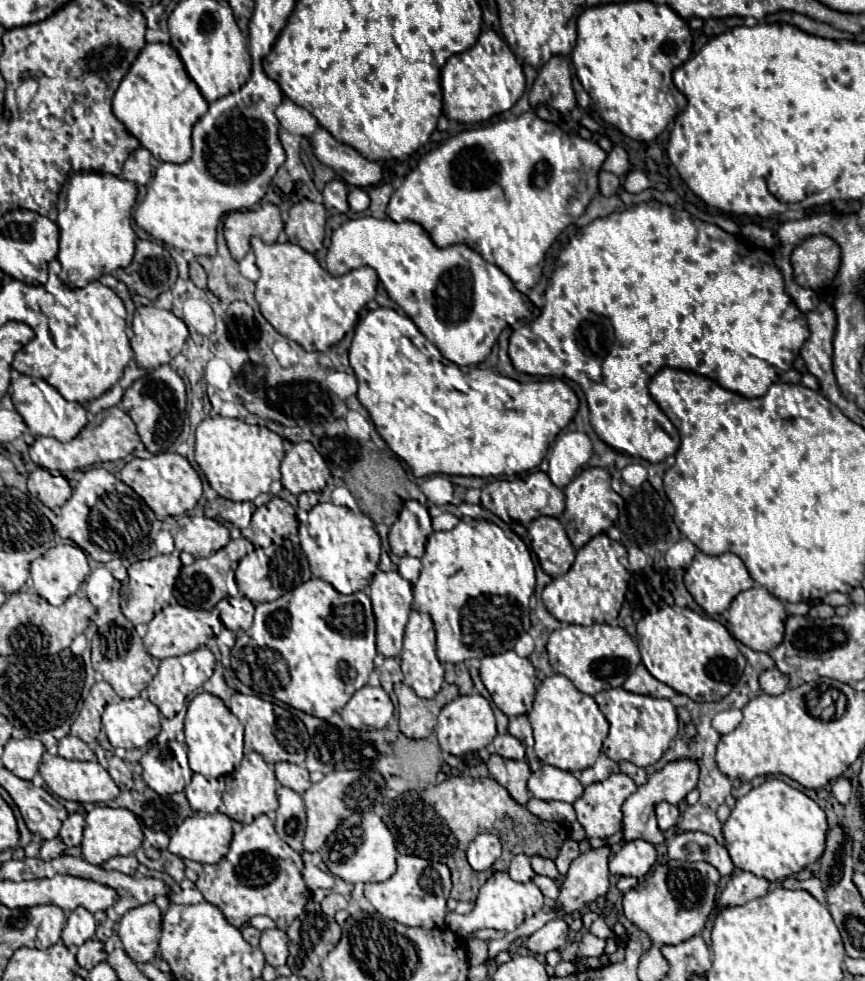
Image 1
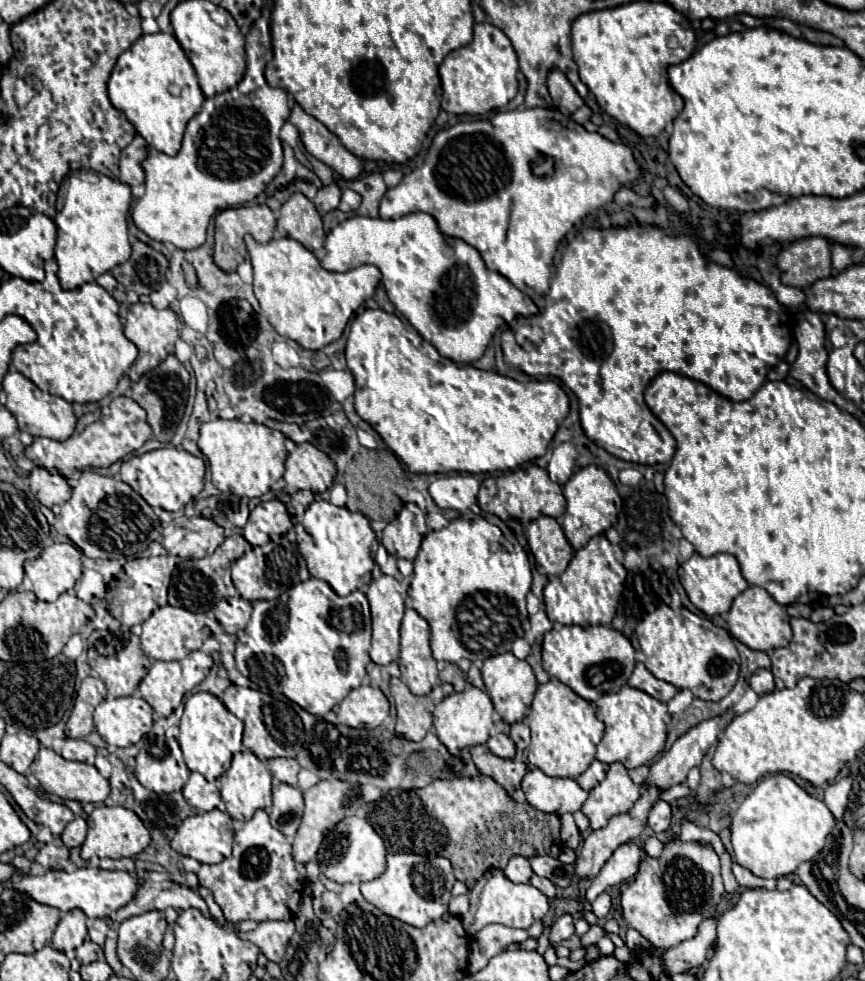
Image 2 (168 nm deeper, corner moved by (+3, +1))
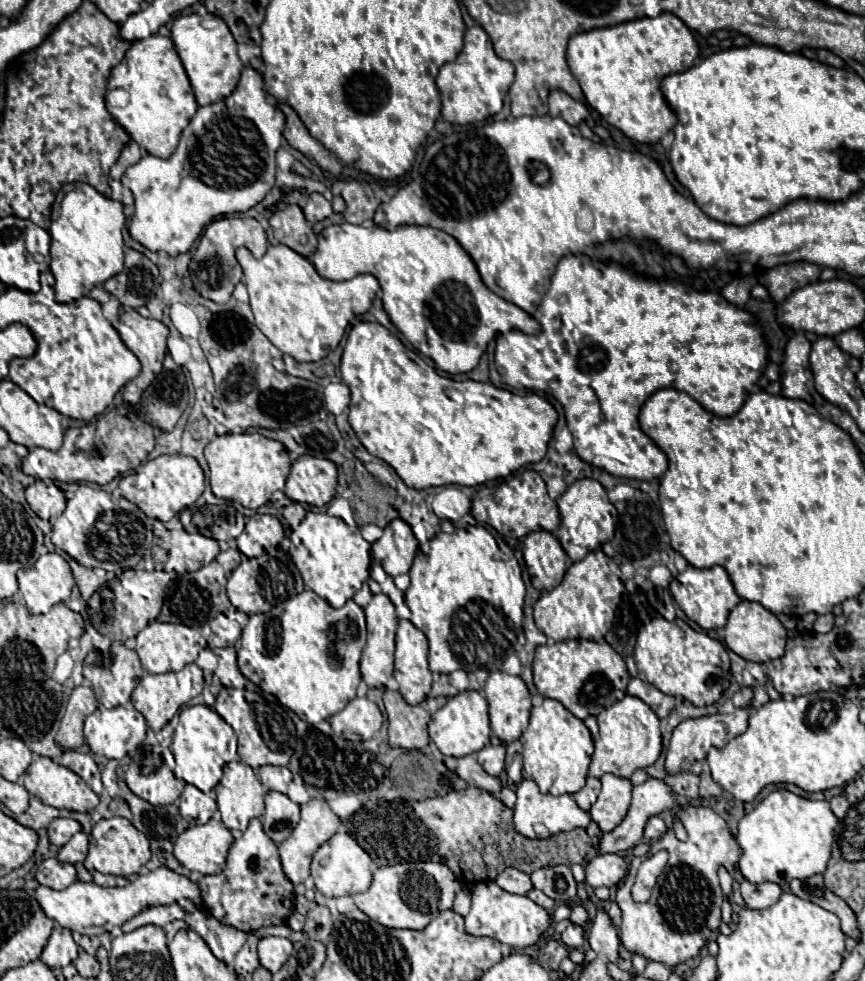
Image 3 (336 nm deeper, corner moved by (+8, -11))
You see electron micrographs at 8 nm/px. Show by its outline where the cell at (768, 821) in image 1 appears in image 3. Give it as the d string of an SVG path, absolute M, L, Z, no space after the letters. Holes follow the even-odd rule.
M774 790L750 814L746 814L738 824L736 840L744 850L744 854L738 862L738 868L744 874L744 878L752 884L776 882L776 884L784 886L794 878L806 880L814 874L822 874L826 870L826 862L830 858L836 824L838 824L838 818L832 814L828 802L808 800L790 790Z

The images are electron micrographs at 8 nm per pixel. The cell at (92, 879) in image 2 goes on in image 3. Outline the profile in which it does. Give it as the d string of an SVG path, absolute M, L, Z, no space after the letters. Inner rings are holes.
M160 866L146 874L138 874L124 888L104 888L94 882L78 880L64 890L52 890L46 886L40 886L36 890L36 900L40 902L48 918L56 920L62 928L68 928L72 932L80 932L81 935L87 936L111 932L114 927L122 926L124 922L134 918L138 912L150 906L164 906L164 904L168 906L180 898L188 898L196 906L202 906L202 894L200 894L198 884L192 882L188 876L182 876L166 866Z

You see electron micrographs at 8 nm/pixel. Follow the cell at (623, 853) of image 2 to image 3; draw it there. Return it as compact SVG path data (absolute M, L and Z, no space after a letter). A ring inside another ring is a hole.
M596 854L586 864L586 882L594 888L598 886L616 886L628 870L628 864L618 854Z

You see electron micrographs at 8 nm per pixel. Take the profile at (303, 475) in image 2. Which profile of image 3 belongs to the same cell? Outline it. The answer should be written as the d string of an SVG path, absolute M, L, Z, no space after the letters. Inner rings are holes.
M300 456L286 480L286 496L300 504L326 506L336 496L336 464L316 456Z

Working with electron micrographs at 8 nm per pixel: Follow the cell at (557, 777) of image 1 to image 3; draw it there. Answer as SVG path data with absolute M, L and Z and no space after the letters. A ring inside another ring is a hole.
M524 778L516 788L516 806L514 806L514 826L526 838L550 838L558 832L566 832L572 828L586 828L590 824L590 814L578 808L570 794L564 796L550 796L542 794L534 780Z

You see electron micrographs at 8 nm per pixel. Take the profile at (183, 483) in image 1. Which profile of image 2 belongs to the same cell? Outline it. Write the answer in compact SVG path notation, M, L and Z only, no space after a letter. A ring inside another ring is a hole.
M161 448L147 452L143 456L133 456L121 464L121 480L127 482L135 492L143 496L143 500L153 508L163 508L167 512L181 510L187 502L191 502L203 490L205 464L201 458L177 448Z

